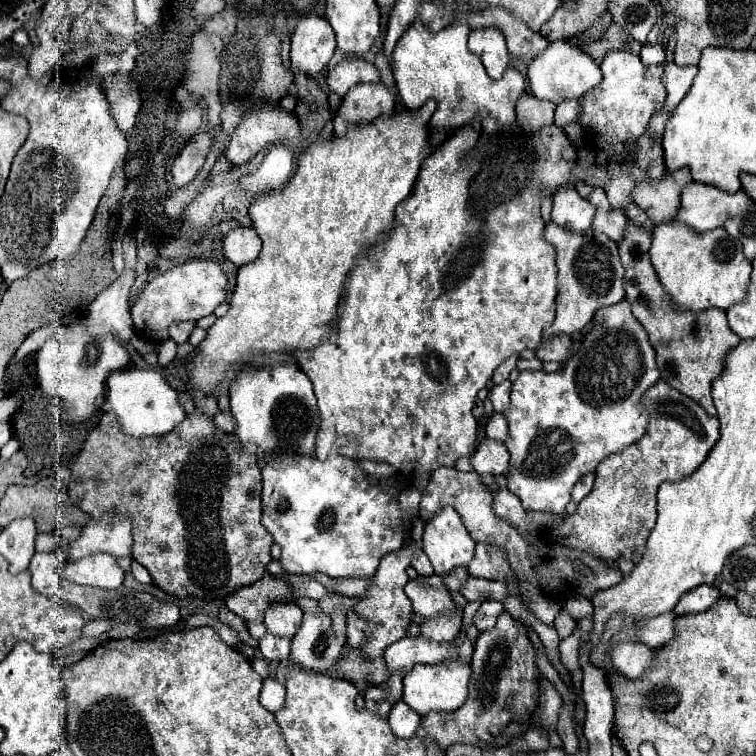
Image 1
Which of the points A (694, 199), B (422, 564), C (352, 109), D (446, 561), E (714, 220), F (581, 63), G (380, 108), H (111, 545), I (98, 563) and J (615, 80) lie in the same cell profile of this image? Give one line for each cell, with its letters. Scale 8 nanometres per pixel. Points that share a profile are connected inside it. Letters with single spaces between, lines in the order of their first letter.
A E
B
C G
D
F
H
I
J

